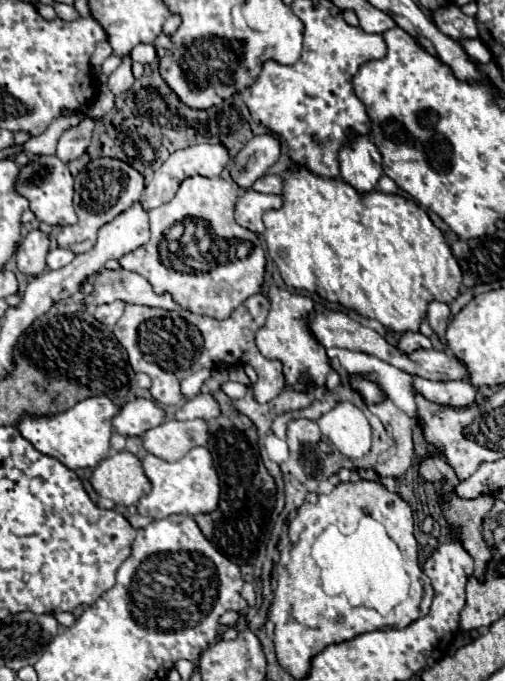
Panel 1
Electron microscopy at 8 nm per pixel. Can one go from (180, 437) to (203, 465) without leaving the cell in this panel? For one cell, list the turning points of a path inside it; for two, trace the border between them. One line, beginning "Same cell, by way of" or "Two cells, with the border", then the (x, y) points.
Two cells, with the border (149, 454), (156, 455), (156, 457), (164, 459), (164, 461), (176, 462), (185, 457), (186, 453), (189, 453), (194, 447), (207, 446)

